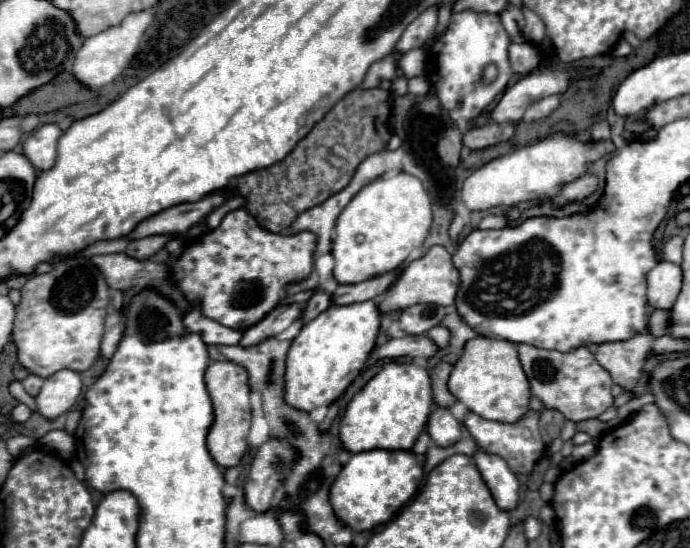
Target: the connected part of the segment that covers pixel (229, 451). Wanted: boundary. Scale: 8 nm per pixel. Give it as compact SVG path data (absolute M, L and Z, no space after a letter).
M211 362L205 372L205 384L207 384L207 392L213 400L213 410L215 410L215 422L207 436L209 452L219 466L223 468L237 466L241 456L247 450L247 434L251 426L249 376L245 374L245 370L241 370L241 366L233 362Z

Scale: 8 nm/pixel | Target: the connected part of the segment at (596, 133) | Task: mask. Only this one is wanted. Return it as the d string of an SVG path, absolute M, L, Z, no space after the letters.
M607 120L595 122L595 124L591 126L591 130L593 130L593 134L591 134L593 140L607 140L607 138L611 136L611 126L609 126Z

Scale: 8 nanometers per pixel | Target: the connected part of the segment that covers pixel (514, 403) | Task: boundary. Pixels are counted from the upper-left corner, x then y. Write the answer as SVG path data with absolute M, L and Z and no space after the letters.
M473 338L465 344L459 362L453 366L449 378L451 394L463 402L471 412L499 422L519 422L529 412L531 386L521 368L517 346L499 338Z

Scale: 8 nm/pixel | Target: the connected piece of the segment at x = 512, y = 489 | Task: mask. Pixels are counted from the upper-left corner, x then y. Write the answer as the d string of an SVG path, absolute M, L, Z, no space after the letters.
M479 450L473 458L475 458L475 464L477 464L487 488L491 490L497 506L505 512L515 510L519 482L515 478L515 474L507 468L505 460L499 456L493 456L493 454L485 454L483 450Z

